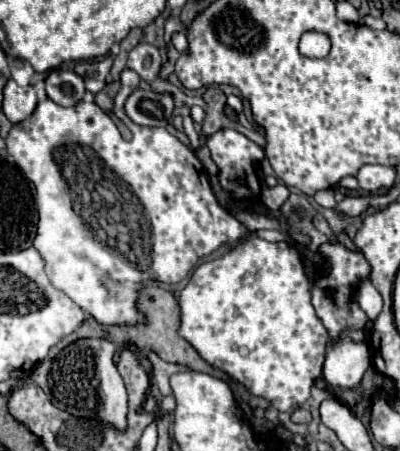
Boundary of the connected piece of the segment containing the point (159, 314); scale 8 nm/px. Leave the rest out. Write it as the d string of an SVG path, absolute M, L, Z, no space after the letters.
M147 286L145 290L141 290L141 296L139 296L139 308L145 312L147 316L147 324L145 326L133 326L133 328L105 328L103 324L97 324L93 318L89 318L77 332L73 332L69 338L65 338L63 342L57 344L57 348L65 348L67 344L75 342L75 340L81 340L81 338L105 338L109 342L115 342L119 348L133 348L137 354L145 352L147 350L153 350L157 352L157 356L165 362L173 362L173 364L183 364L191 370L197 370L197 372L205 372L209 376L215 376L223 382L227 382L235 392L239 388L239 384L229 378L225 372L213 368L211 364L207 364L199 354L197 350L185 340L179 336L179 324L181 324L181 308L179 308L179 302L177 302L177 296L169 290L163 290L163 288L157 288L157 286Z

